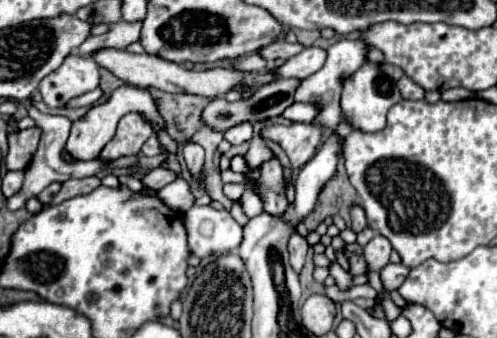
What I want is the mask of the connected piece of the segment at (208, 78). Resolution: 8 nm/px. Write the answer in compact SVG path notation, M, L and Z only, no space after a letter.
M101 48L93 54L93 60L107 68L111 74L115 74L117 78L133 84L133 86L145 86L145 88L159 88L165 92L193 92L193 94L201 94L201 96L225 96L231 88L235 88L237 84L255 84L255 86L263 86L265 82L275 80L273 74L269 72L231 72L231 70L223 70L223 68L215 68L215 70L187 70L181 64L175 62L165 62L163 58L151 56L151 54L131 54L127 50L117 50L117 48Z

